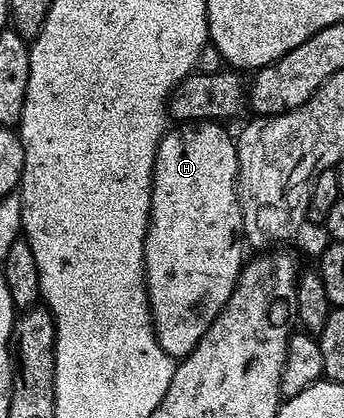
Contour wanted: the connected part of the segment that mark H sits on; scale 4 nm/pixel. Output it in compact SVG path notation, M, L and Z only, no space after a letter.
M193 121L190 123L179 123L168 128L159 144L159 154L155 160L153 171L153 187L151 188L151 222L147 228L145 239L145 271L147 272L147 302L151 304L151 322L155 325L155 334L161 343L161 347L171 357L182 359L188 357L201 343L201 335L217 319L217 315L225 307L225 303L233 295L235 284L239 278L239 272L243 270L245 256L245 238L243 235L243 216L239 206L239 164L237 163L237 151L235 141L226 133L222 124L214 121Z

